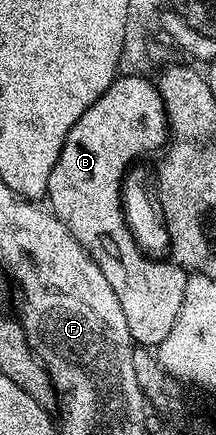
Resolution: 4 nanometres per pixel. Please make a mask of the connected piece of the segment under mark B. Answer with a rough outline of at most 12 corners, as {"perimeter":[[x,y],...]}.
{"perimeter":[[117,75],[74,122],[46,200],[159,346],[189,273],[131,232],[121,185],[170,135],[159,87]]}

